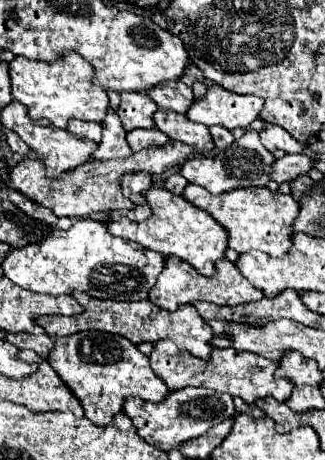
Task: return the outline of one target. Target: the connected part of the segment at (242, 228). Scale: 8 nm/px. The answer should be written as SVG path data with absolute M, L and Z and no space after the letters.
M186 185L182 191L182 197L196 205L198 209L206 211L210 217L214 217L228 233L228 247L236 253L246 253L252 249L264 251L272 257L282 257L290 243L292 235L292 221L300 213L300 205L292 195L282 195L278 191L270 191L266 187L246 187L236 191L226 191L224 195L210 195L200 185Z

